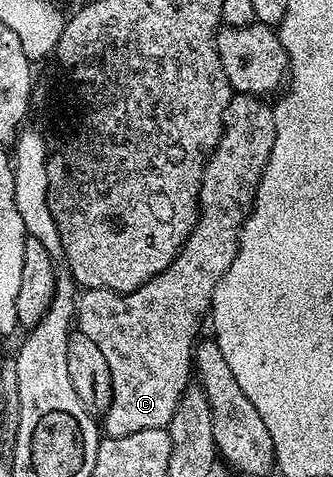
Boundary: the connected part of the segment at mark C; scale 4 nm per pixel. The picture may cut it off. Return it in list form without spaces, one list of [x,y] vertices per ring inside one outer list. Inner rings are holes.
[[[234,93],[227,103],[219,143],[213,148],[213,153],[205,164],[197,200],[197,222],[177,258],[159,275],[130,293],[86,289],[78,296],[76,328],[87,335],[87,339],[91,339],[99,347],[99,351],[103,351],[103,359],[107,359],[107,367],[111,367],[113,394],[103,415],[105,437],[122,437],[135,435],[135,431],[164,429],[171,423],[171,415],[175,415],[175,407],[189,388],[195,373],[195,342],[198,340],[197,332],[201,329],[201,320],[210,316],[215,287],[219,279],[223,279],[227,267],[231,267],[231,259],[235,259],[239,251],[239,235],[243,231],[243,223],[253,210],[253,200],[261,176],[267,167],[267,159],[271,159],[271,147],[275,147],[273,105],[260,97]]]

